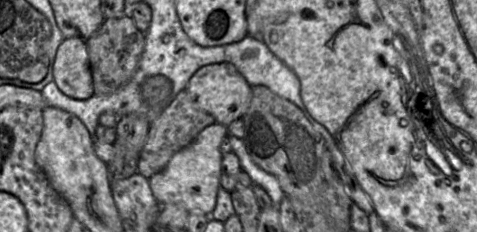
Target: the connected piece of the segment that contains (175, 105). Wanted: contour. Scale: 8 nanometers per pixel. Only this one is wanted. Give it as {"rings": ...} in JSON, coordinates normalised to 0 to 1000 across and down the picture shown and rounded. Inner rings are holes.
{"rings":[[[388,384],[379,388],[340,487],[314,526],[308,599],[289,690],[289,741],[308,772],[335,741],[371,655],[394,629],[430,547],[451,526],[444,496],[405,453]]]}

